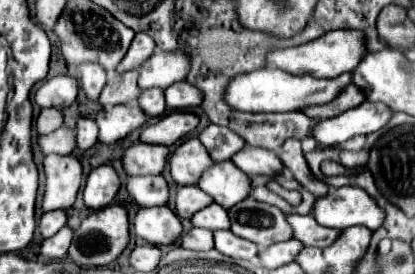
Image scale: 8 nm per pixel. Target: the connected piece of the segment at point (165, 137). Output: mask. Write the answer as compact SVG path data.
M167 112L159 120L143 128L141 142L173 146L189 132L193 132L197 124L199 124L199 118L193 112Z

